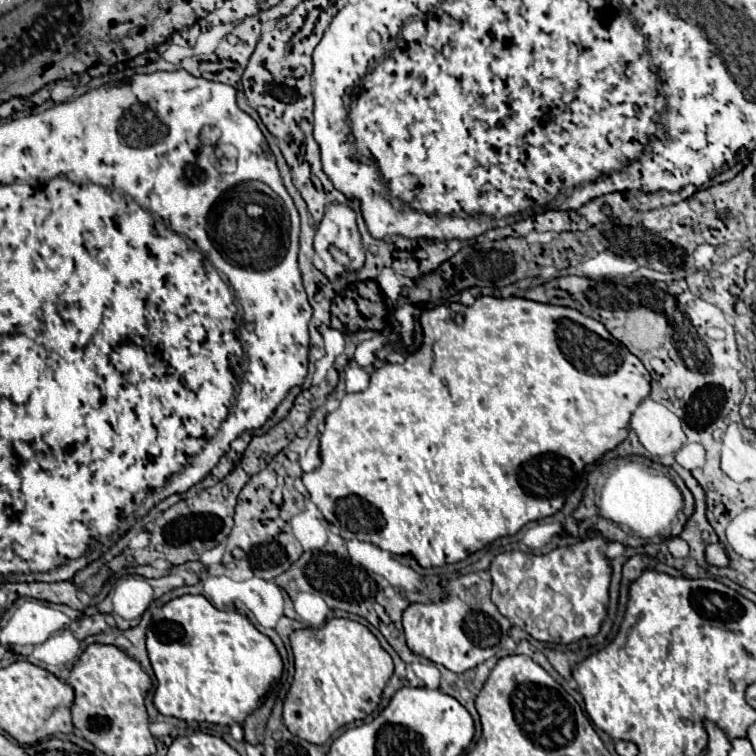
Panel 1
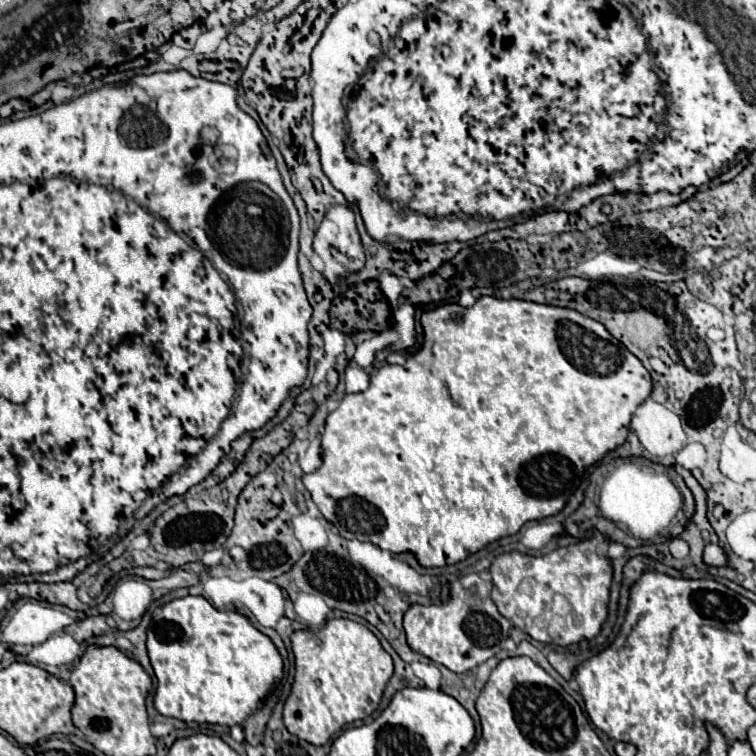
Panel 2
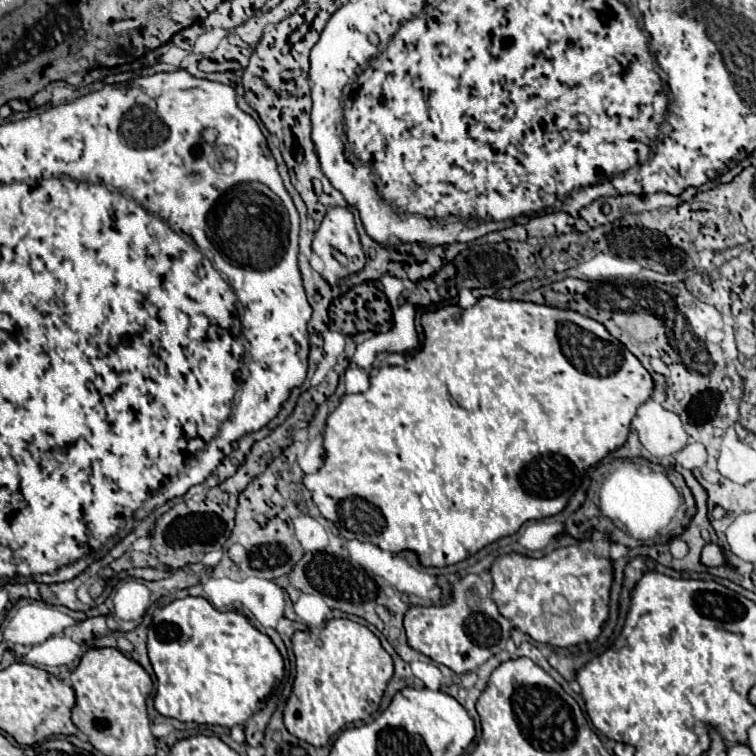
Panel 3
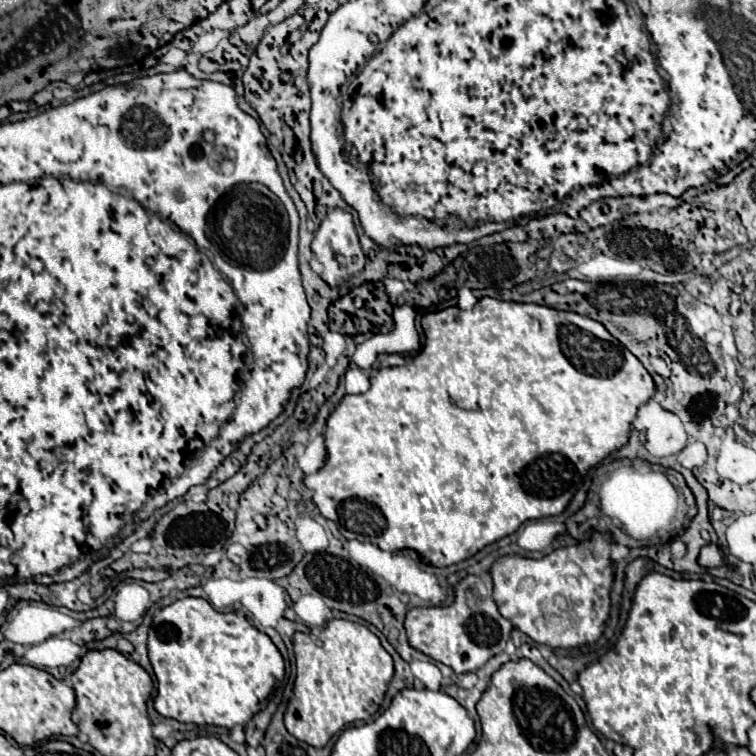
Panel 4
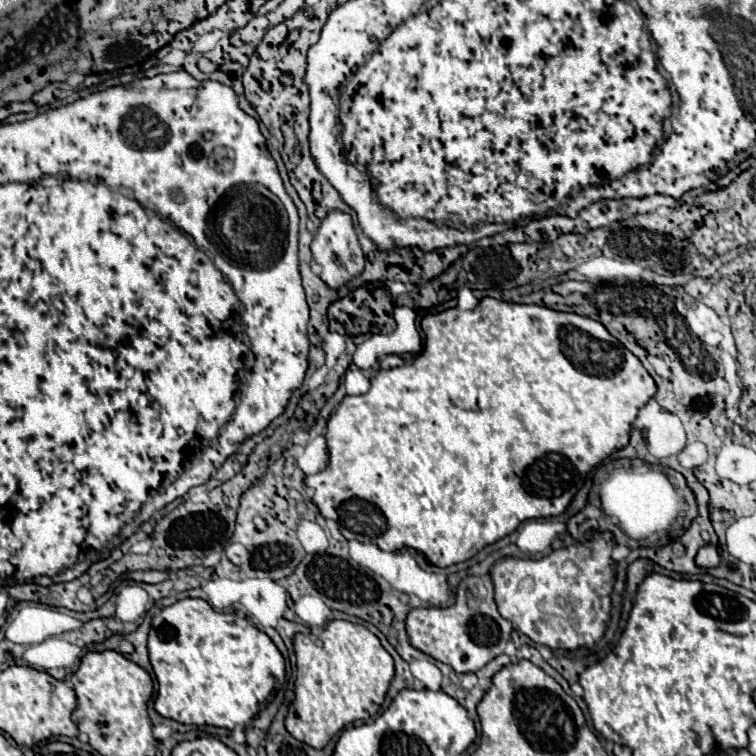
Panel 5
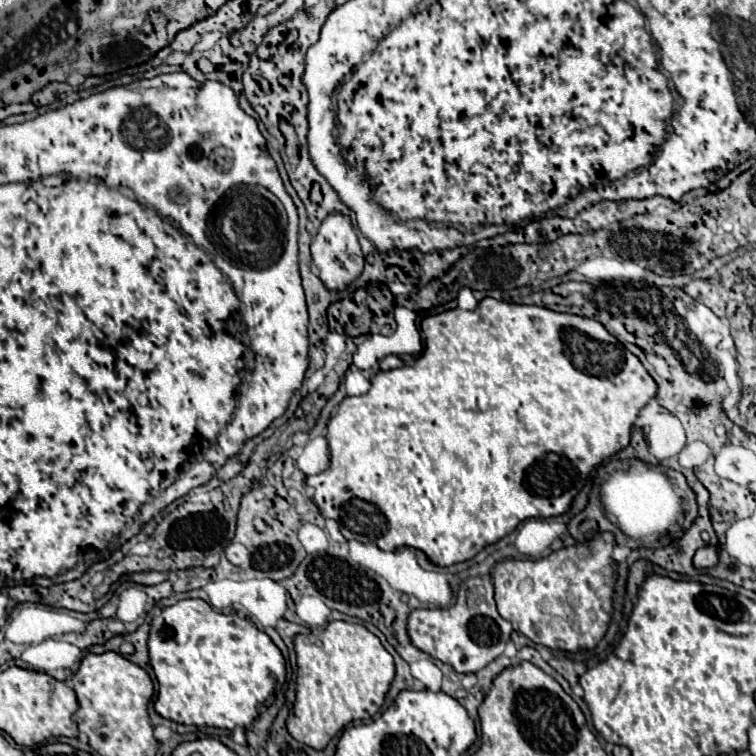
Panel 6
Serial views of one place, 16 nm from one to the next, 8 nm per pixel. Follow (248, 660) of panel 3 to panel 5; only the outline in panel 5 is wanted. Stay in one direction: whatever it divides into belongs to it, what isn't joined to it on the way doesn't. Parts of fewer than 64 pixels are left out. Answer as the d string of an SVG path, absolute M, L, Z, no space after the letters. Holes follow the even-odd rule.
M184 598L160 610L152 618L148 652L158 680L158 696L154 700L154 708L160 716L184 724L198 724L198 726L210 724L222 728L246 726L260 710L266 708L268 702L273 700L276 684L278 687L285 682L285 660L280 650L274 646L274 642L256 626L252 626L246 618L240 618L236 614L216 612L202 598ZM190 614L192 622L186 622L184 618ZM268 696L269 700L266 700Z

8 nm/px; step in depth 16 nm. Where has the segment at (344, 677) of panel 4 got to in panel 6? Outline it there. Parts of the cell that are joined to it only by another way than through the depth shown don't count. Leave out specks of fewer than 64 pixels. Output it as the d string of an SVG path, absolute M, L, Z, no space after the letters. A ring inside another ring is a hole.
M334 620L314 642L298 634L294 650L298 656L296 702L286 728L296 740L322 750L346 724L372 718L380 710L394 678L394 660L366 626Z

